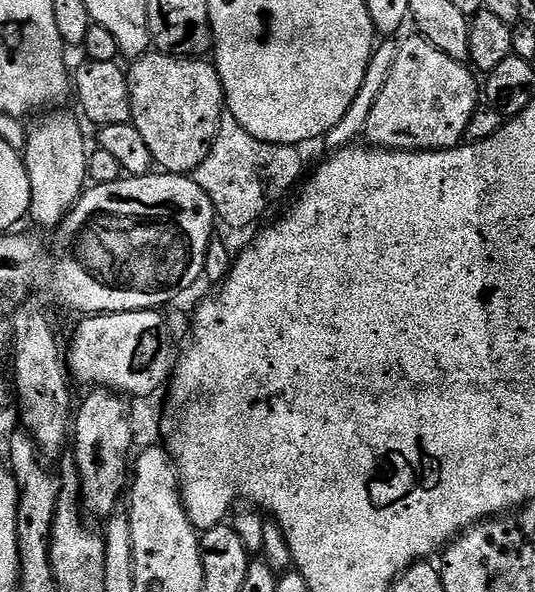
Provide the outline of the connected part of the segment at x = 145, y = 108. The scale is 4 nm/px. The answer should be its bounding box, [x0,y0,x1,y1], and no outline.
[126,53,226,175]

